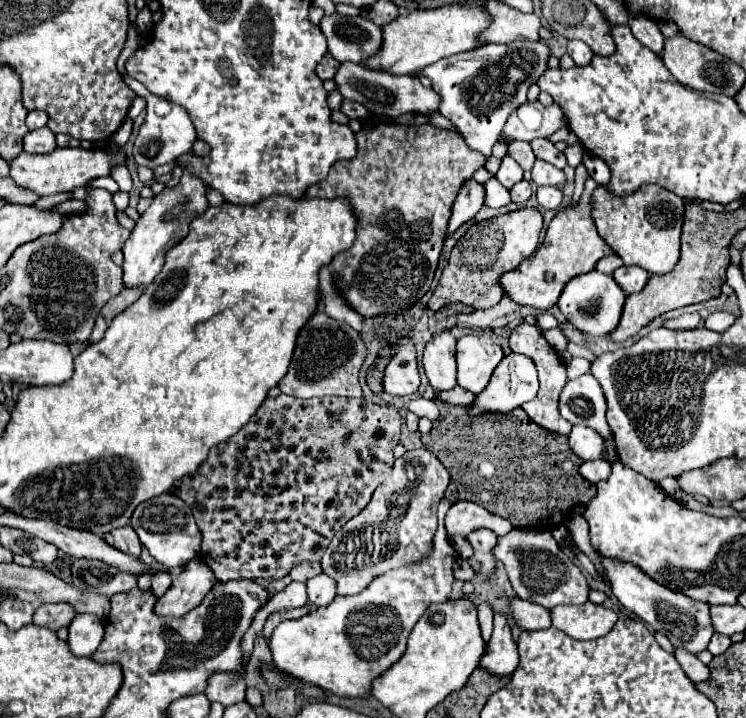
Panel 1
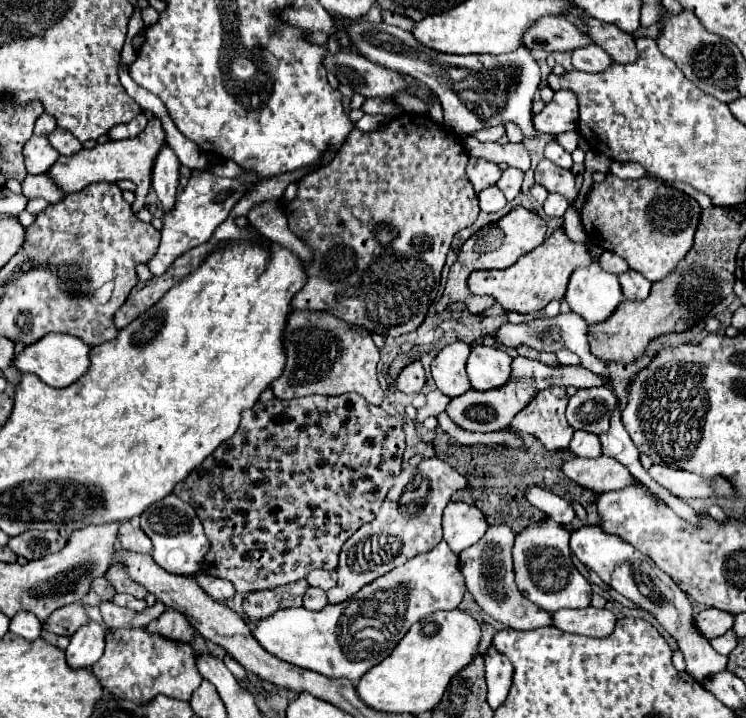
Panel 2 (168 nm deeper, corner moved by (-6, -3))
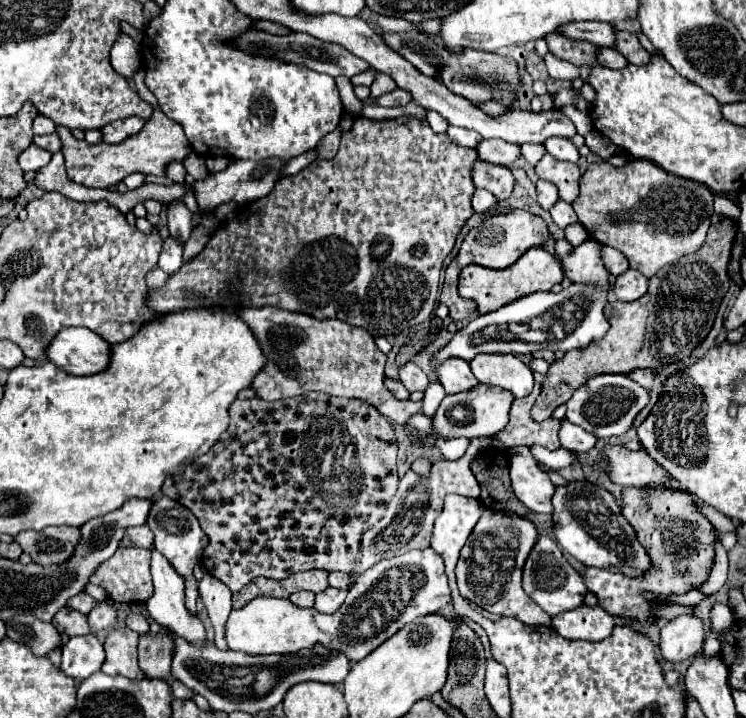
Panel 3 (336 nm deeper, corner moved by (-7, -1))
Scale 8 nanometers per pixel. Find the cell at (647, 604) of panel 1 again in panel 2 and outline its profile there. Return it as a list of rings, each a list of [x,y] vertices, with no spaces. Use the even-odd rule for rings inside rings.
[[[588,524],[574,530],[570,534],[570,550],[586,568],[596,572],[616,592],[620,592],[622,596],[636,602],[642,610],[648,610],[650,614],[656,616],[656,620],[664,626],[664,630],[676,638],[686,660],[686,672],[696,682],[704,686],[704,682],[710,676],[726,670],[728,658],[718,654],[710,646],[710,642],[704,636],[700,636],[700,632],[696,630],[692,604],[686,598],[686,594],[674,584],[670,576],[666,576],[666,572],[662,572],[654,562],[650,562],[650,558],[642,556],[642,552],[638,552],[636,548],[630,548],[626,540],[618,540],[616,536],[610,536],[600,524]]]

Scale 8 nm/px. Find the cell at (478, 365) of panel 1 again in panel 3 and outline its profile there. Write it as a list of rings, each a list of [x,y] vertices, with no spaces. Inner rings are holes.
[[[477,354],[471,360],[475,378],[489,386],[501,386],[523,398],[533,390],[533,372],[513,354]]]

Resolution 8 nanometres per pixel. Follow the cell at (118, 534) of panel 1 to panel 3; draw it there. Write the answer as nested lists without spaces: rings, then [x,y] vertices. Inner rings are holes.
[[[145,524],[135,526],[135,528],[127,528],[119,546],[121,548],[147,548],[149,550],[153,546],[153,534]]]

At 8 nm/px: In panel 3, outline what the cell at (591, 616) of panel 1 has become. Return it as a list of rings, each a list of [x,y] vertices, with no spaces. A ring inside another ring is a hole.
[[[579,606],[571,612],[553,616],[553,628],[569,640],[591,640],[599,642],[613,632],[613,616],[601,606]]]

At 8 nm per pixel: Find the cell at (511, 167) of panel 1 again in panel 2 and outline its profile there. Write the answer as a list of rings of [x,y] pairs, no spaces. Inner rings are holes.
[[[506,168],[502,172],[502,178],[498,180],[496,186],[504,192],[506,200],[514,200],[520,194],[522,178],[524,178],[524,172],[522,170],[518,170],[518,168]]]

